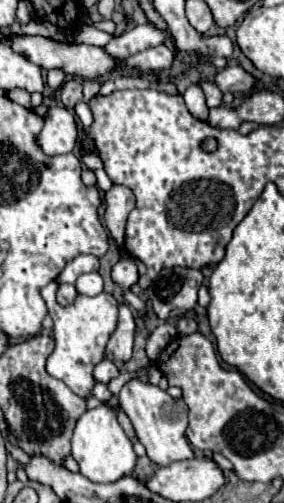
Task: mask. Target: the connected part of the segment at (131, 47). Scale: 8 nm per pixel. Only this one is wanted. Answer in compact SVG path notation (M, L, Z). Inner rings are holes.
M147 23L128 29L120 37L114 37L104 49L114 57L124 59L132 53L138 53L138 51L150 49L154 45L160 45L160 43L164 43L164 39L166 39L164 33L156 31L152 25Z

